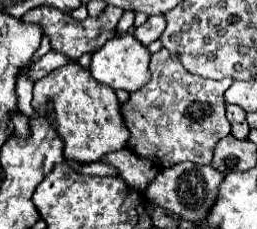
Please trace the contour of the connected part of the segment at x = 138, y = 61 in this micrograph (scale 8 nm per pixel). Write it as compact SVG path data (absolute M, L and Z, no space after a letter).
M131 33L115 35L93 53L91 75L111 89L135 91L149 81L149 49Z

